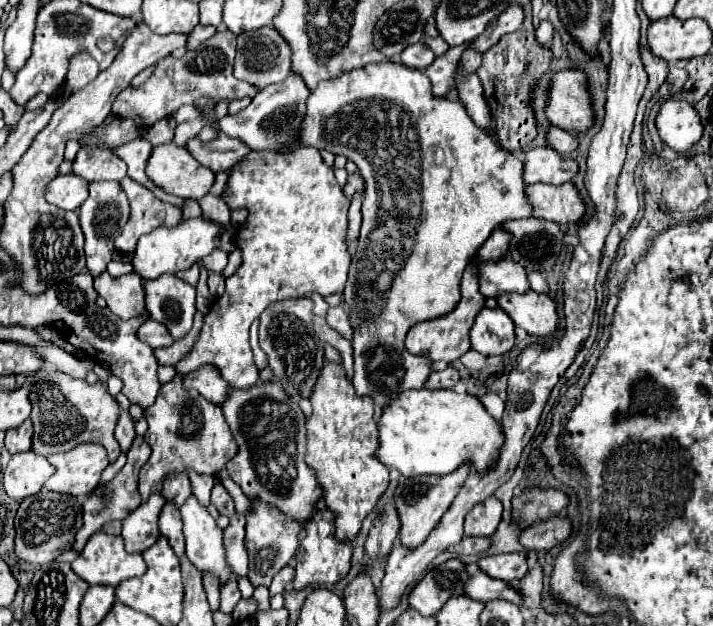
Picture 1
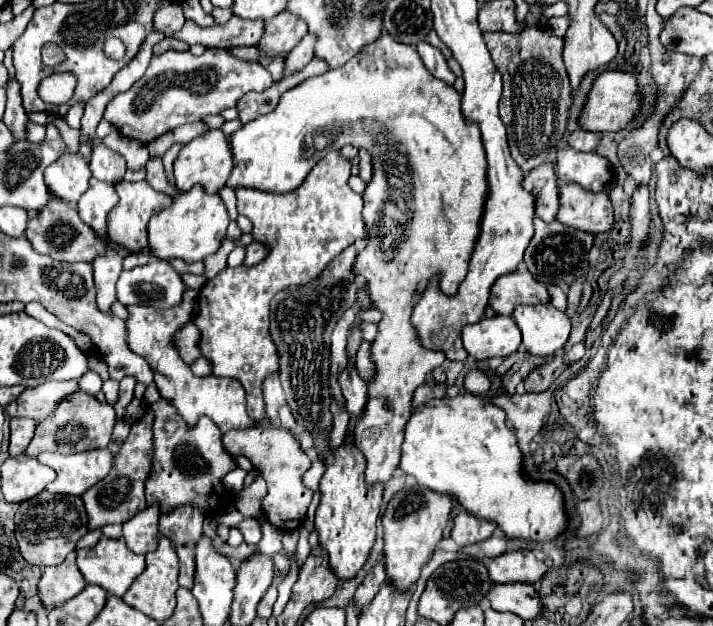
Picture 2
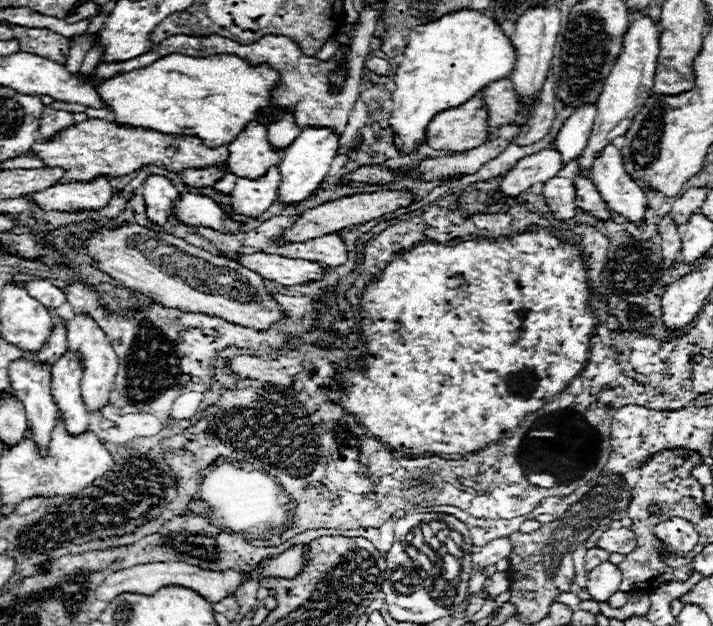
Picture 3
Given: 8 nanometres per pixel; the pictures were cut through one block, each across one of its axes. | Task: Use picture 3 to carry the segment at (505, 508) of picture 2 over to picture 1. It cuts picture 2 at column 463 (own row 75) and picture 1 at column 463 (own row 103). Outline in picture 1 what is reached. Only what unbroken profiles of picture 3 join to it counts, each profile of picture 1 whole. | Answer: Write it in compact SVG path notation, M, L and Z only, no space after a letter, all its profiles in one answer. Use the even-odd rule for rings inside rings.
M406 390L390 406L384 408L378 420L378 440L380 446L376 456L388 468L398 468L402 476L444 476L460 468L462 464L474 466L478 474L484 474L486 468L492 468L498 460L500 448L504 444L504 432L500 422L496 422L484 408L484 404L472 394L458 394L454 390Z

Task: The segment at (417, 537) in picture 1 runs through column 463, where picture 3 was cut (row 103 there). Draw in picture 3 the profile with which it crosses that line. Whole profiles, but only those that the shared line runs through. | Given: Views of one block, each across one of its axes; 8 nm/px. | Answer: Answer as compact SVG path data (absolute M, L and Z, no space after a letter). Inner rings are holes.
M480 90L472 100L460 108L440 112L426 130L428 146L448 152L466 152L482 146L490 138L488 130L488 108L482 100Z

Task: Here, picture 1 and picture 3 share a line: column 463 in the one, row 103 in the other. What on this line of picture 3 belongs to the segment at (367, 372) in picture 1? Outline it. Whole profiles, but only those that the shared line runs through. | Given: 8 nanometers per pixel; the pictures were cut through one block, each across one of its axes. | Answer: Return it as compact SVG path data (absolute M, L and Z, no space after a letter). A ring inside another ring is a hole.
M170 54L160 60L156 60L150 66L130 70L116 74L112 78L102 80L96 84L96 92L102 98L102 102L114 112L114 122L120 126L132 126L132 128L144 128L144 130L156 130L160 134L190 134L202 138L208 148L218 148L222 144L230 144L252 120L262 122L268 132L268 140L274 150L286 150L288 144L292 144L302 128L296 124L292 112L282 112L284 118L280 120L264 120L262 110L270 108L270 92L278 86L278 72L272 70L268 64L252 66L250 62L238 58L238 56L210 56L210 58L192 58L184 54Z

